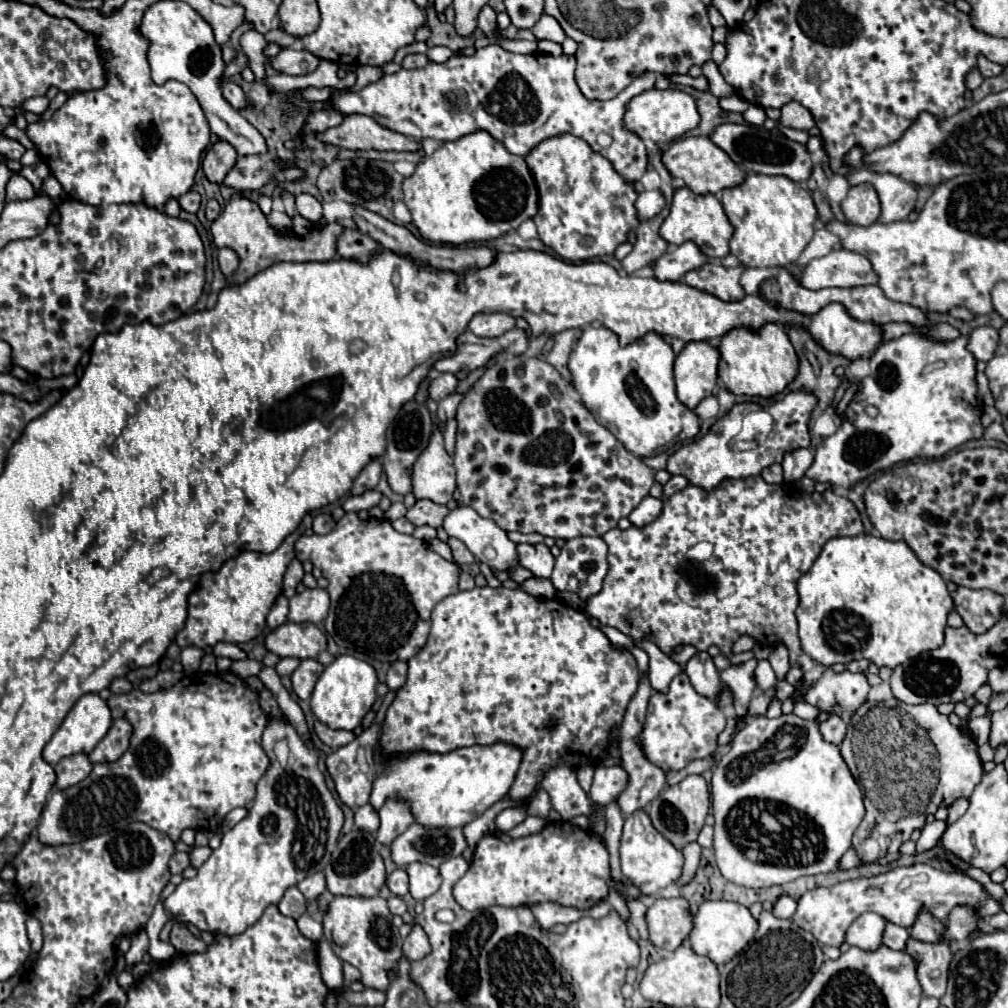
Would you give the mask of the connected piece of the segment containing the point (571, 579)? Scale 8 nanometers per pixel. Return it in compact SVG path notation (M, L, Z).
M575 537L565 543L561 555L555 561L555 569L551 581L557 591L573 591L581 599L591 597L591 593L599 593L603 585L603 577L607 575L607 545L601 537Z

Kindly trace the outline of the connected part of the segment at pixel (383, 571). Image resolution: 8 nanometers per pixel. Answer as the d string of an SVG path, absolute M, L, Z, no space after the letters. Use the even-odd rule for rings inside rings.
M345 513L341 521L337 521L335 529L327 535L303 535L295 543L295 555L299 561L311 561L315 567L323 571L323 577L329 581L331 609L325 619L327 635L339 645L351 651L359 651L377 661L409 661L423 649L431 629L431 611L433 607L457 593L461 567L453 561L443 559L429 545L413 535L405 535L393 529L393 525L385 519L367 519L361 521L357 513Z

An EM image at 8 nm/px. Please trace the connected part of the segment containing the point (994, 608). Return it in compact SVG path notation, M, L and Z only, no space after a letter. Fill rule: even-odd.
M957 587L957 591L951 593L951 599L955 611L973 633L987 631L999 619L1003 609L1003 595L991 593L989 589Z

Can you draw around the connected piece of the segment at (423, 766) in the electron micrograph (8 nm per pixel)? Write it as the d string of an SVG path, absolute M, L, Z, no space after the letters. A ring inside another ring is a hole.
M507 743L471 745L449 753L411 751L401 755L383 755L381 749L375 747L379 769L373 781L371 805L381 809L387 799L397 799L407 803L415 823L427 829L465 827L473 821L473 815L483 815L485 809L509 793L521 757L521 749Z

